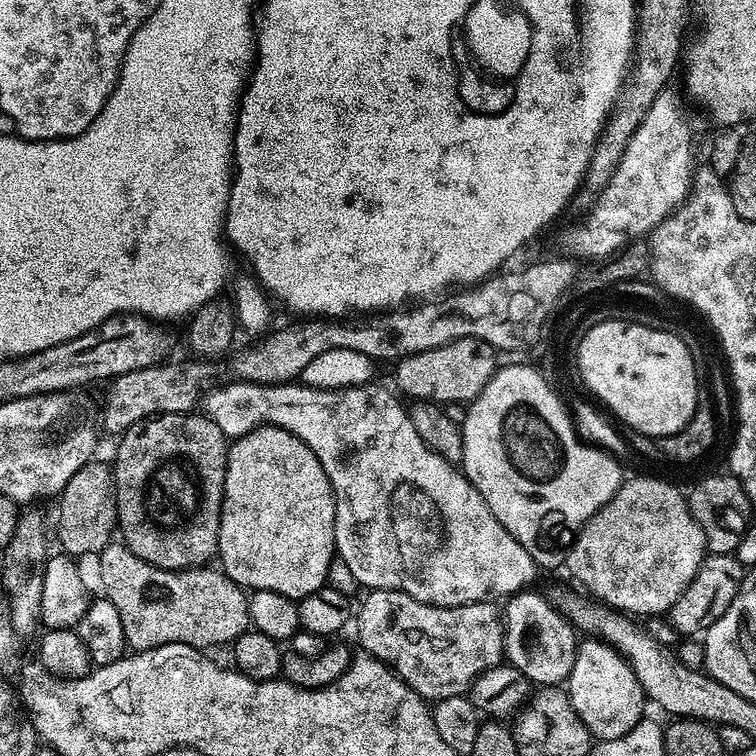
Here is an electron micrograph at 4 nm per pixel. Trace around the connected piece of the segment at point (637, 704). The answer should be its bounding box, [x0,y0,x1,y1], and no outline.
[566,638,646,741]

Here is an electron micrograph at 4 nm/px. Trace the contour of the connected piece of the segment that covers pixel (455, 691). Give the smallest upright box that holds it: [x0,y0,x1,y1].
[354,588,505,702]

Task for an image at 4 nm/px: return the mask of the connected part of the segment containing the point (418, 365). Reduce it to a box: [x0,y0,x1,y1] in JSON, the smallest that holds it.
[395,338,496,406]

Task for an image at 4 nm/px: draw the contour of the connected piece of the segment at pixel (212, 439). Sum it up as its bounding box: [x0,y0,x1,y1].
[114,412,229,572]

